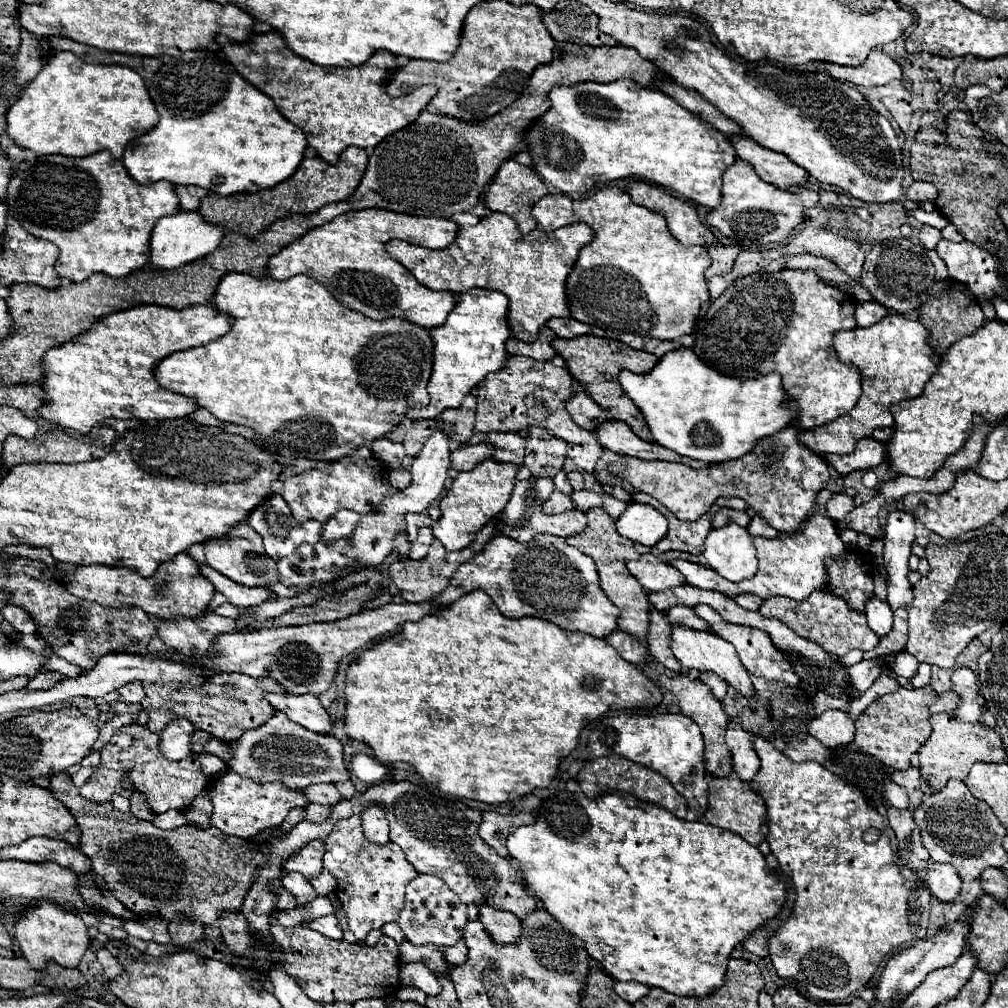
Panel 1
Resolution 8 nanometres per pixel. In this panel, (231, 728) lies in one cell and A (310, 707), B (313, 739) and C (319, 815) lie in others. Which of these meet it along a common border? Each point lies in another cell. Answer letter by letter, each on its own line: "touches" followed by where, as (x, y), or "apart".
A: touches (268, 701)
B: touches (251, 728)
C: apart

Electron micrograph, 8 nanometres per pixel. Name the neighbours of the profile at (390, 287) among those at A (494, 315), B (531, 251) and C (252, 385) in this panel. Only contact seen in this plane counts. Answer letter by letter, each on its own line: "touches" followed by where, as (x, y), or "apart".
A: touches (448, 314)
B: touches (427, 249)
C: touches (344, 303)

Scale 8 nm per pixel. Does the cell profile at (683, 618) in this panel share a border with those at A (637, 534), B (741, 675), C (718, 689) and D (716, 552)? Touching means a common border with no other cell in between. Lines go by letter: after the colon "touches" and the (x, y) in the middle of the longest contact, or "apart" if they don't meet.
A: apart
B: touches (691, 627)
C: apart
D: apart

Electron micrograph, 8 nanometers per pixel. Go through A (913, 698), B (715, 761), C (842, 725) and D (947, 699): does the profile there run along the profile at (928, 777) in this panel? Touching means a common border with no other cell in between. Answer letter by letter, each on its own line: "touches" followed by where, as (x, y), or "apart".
A: touches (930, 733)
B: apart
C: apart
D: touches (939, 712)

